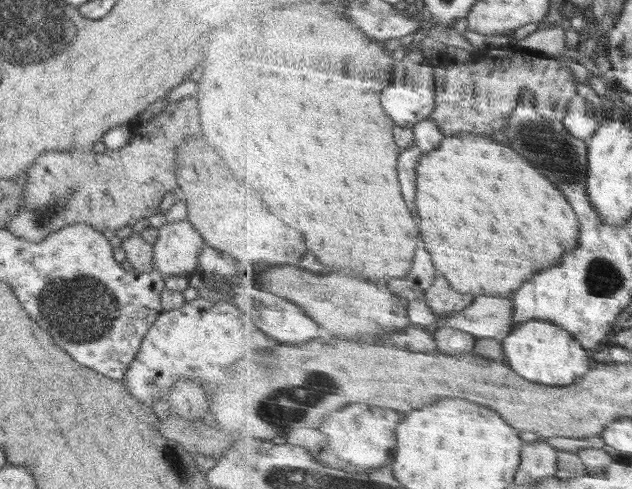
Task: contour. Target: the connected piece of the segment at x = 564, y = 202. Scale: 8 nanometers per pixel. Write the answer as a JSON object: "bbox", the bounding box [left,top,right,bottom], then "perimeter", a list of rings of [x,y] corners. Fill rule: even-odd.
{"bbox":[418,135,582,296],"perimeter":[[[458,135],[448,136],[433,153],[426,154],[418,167],[418,177],[420,179],[420,215],[424,215],[422,223],[422,233],[424,241],[428,243],[428,249],[432,255],[436,255],[436,267],[440,267],[440,275],[450,279],[452,287],[460,293],[474,294],[475,296],[486,295],[513,295],[524,283],[530,282],[532,275],[540,273],[542,269],[560,265],[566,253],[570,254],[574,249],[580,247],[580,233],[582,233],[582,221],[580,221],[578,212],[574,206],[566,199],[566,195],[554,185],[538,167],[534,167],[524,155],[514,151],[512,147],[506,147],[490,137],[480,137],[480,135]]]}

